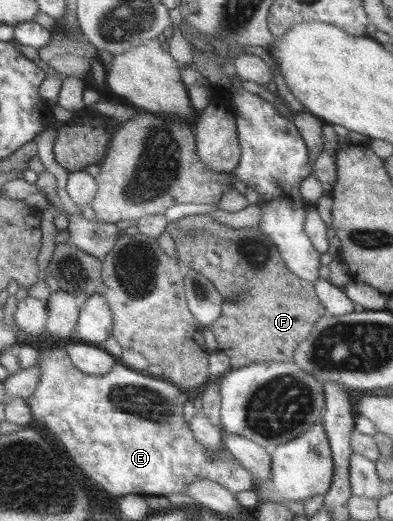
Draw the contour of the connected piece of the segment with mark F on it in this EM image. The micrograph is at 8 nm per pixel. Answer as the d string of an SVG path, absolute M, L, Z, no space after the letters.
M194 214L184 216L168 225L168 229L178 245L179 261L187 269L205 275L223 297L222 314L211 330L217 337L220 349L232 359L232 367L245 367L255 362L293 362L297 346L315 330L316 324L328 314L325 305L316 293L315 284L305 282L293 274L284 261L280 247L259 227L227 227L217 223L211 215Z

